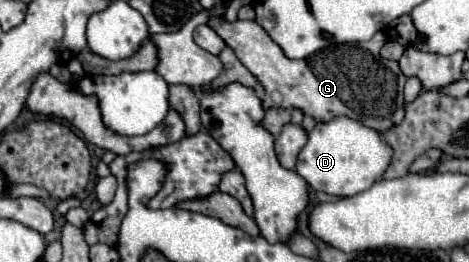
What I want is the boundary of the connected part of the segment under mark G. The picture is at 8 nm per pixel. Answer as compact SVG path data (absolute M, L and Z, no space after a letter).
M213 16L209 26L233 48L241 64L263 86L263 108L297 108L317 122L329 122L333 116L347 116L379 134L385 134L405 118L405 76L393 60L375 58L357 44L331 46L309 58L291 60L257 22L237 20L229 24L221 16Z

